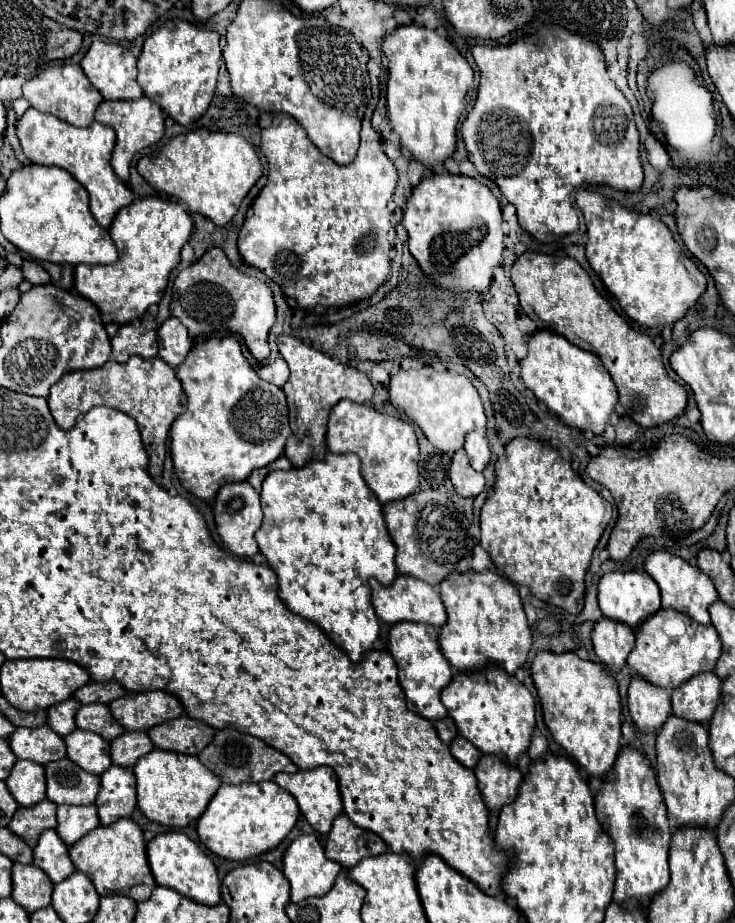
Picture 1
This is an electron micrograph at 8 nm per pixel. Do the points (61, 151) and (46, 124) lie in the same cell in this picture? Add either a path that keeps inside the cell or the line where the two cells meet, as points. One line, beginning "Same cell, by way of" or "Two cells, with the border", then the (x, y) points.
Same cell, by way of (54, 136)

